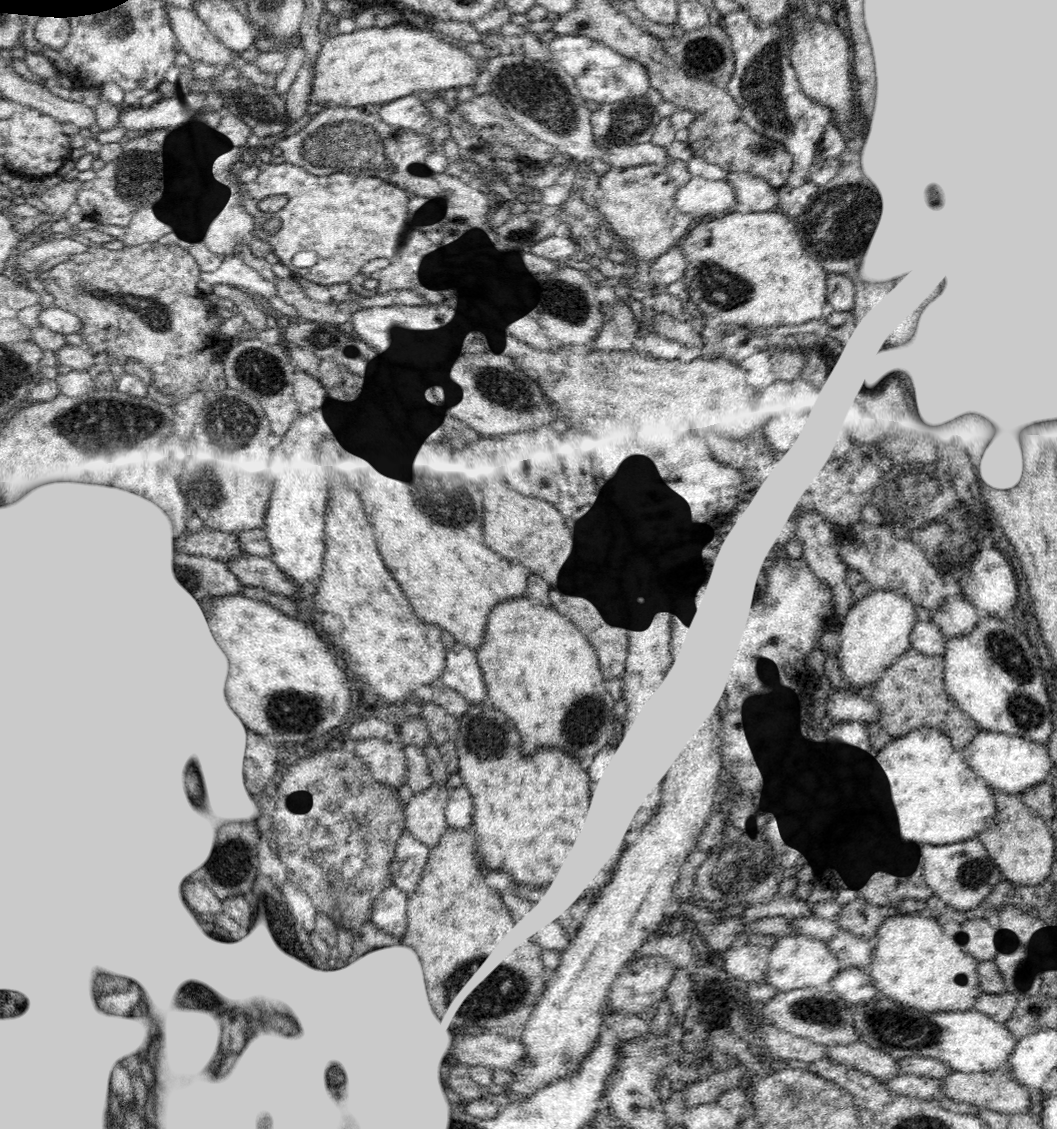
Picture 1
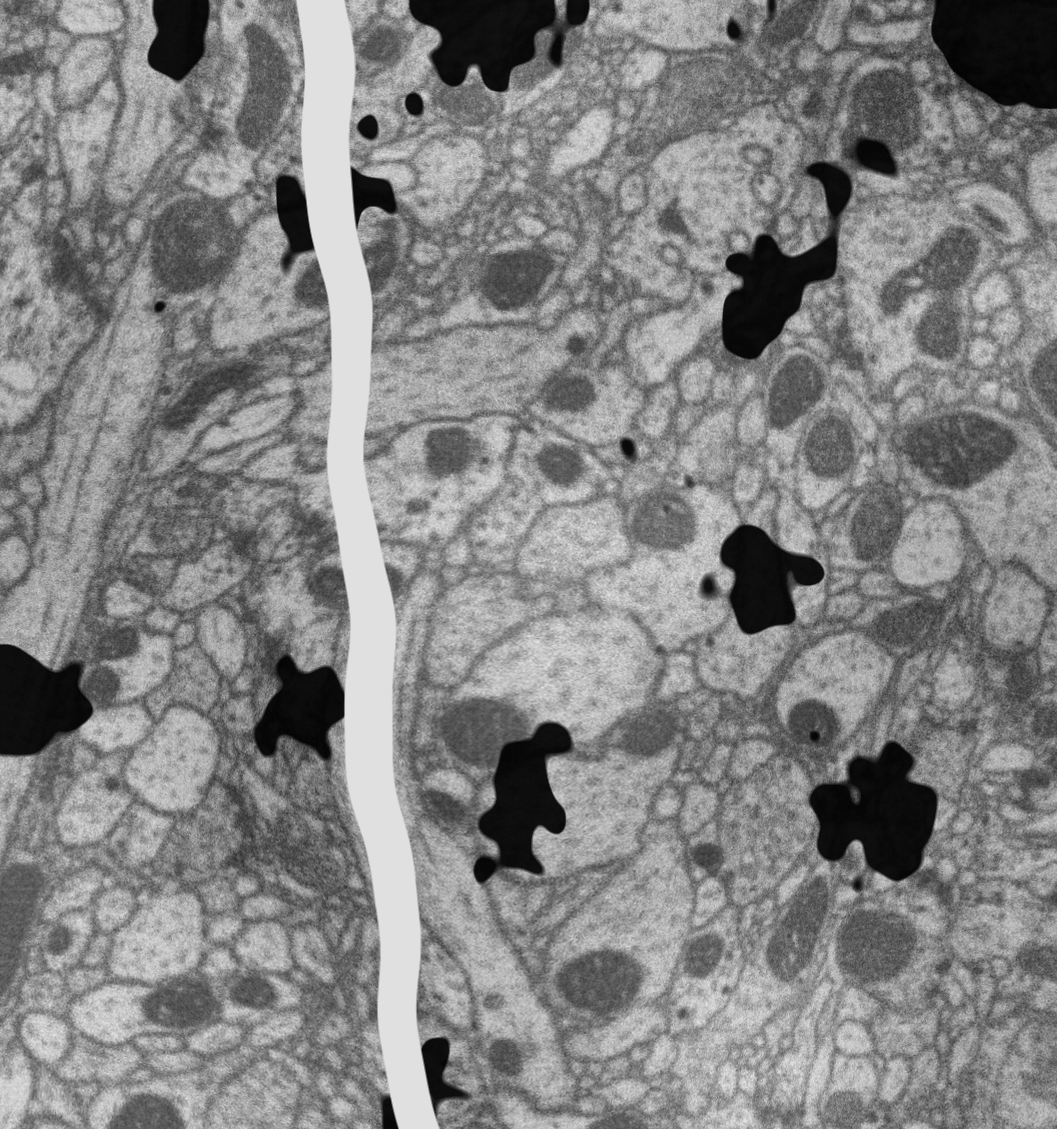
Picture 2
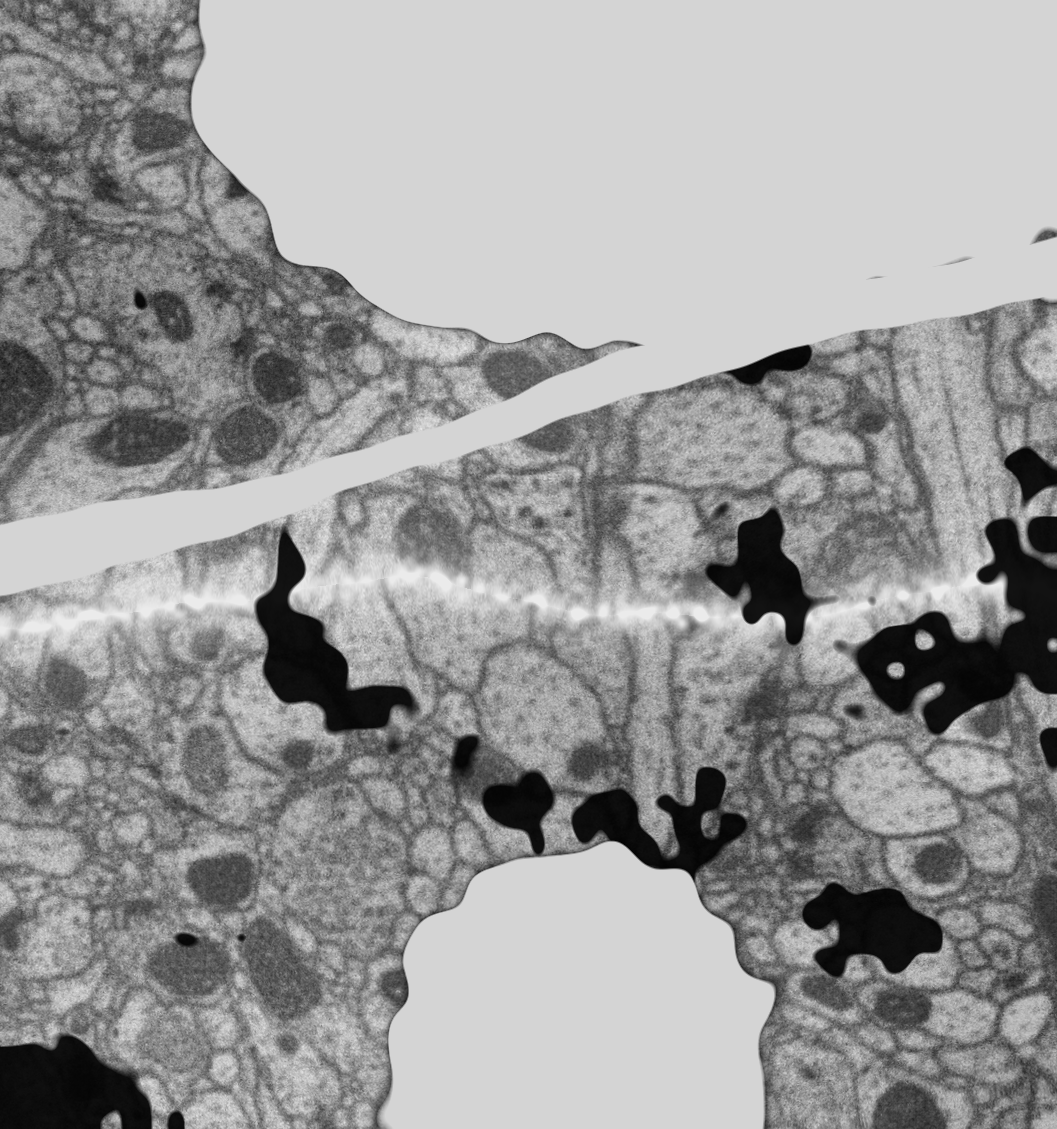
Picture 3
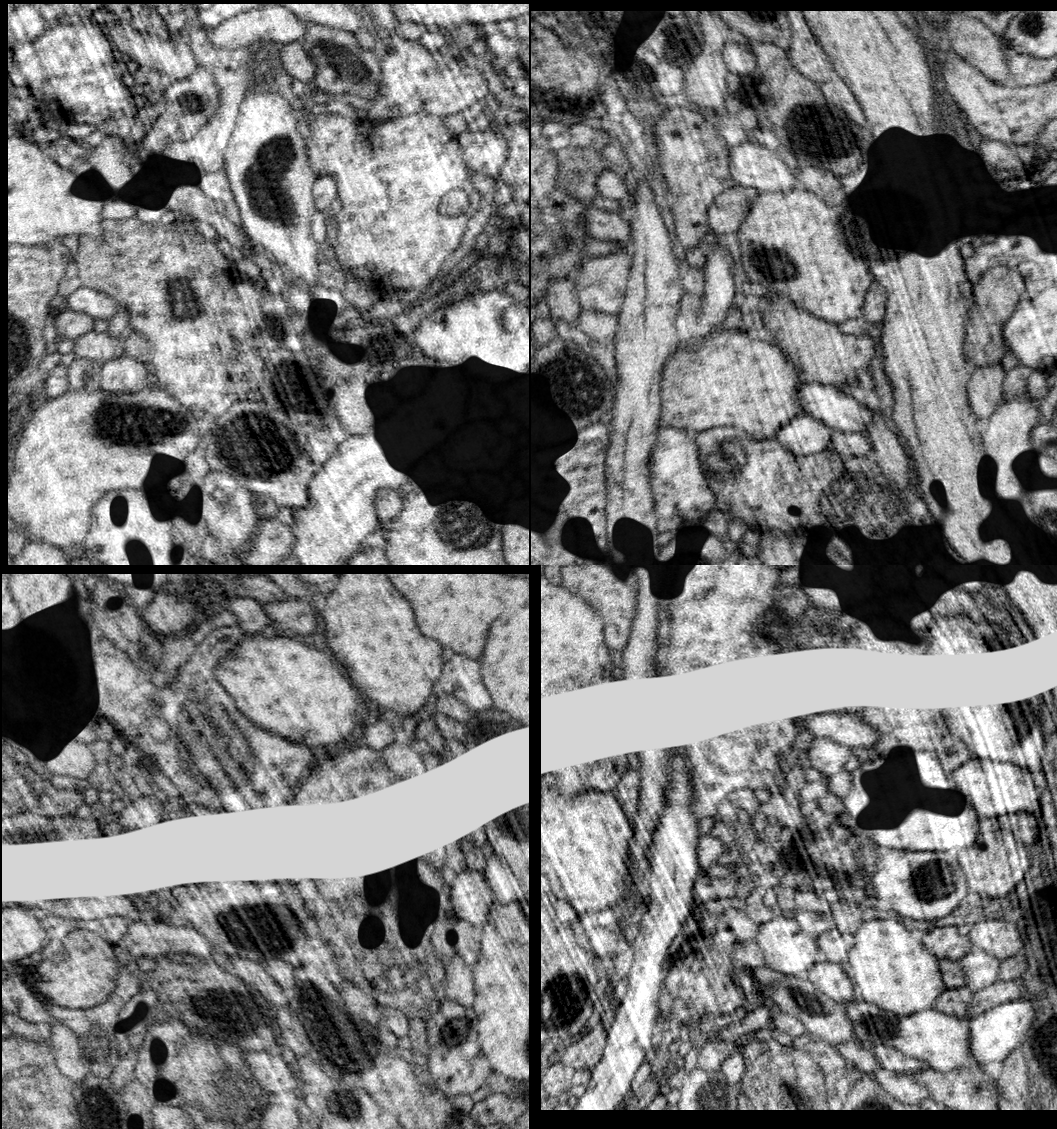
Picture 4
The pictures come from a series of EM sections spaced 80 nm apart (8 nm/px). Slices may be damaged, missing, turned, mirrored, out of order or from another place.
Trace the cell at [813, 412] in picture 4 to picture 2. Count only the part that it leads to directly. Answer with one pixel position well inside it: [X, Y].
[261, 418]

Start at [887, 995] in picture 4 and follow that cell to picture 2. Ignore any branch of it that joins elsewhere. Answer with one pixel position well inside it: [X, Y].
[168, 936]

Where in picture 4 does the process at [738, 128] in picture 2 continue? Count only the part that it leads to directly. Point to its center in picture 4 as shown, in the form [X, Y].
[391, 175]

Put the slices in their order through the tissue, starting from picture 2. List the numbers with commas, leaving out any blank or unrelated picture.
2, 1, 3, 4

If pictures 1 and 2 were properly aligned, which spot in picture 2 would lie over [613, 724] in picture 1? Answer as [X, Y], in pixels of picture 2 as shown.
[430, 740]

